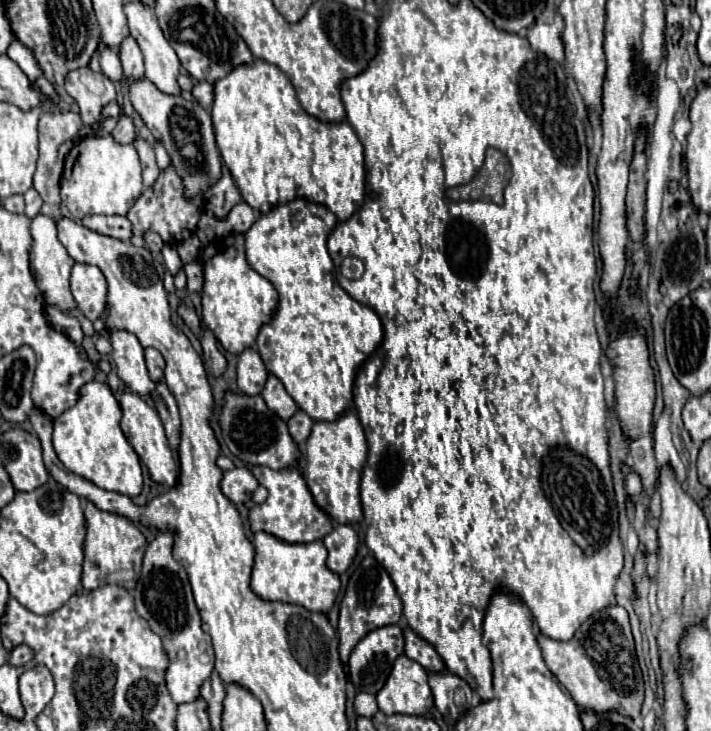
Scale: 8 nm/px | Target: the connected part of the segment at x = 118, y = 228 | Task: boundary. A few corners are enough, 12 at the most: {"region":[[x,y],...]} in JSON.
{"region":[[86,216],[82,224],[98,234],[130,240],[124,216]]}

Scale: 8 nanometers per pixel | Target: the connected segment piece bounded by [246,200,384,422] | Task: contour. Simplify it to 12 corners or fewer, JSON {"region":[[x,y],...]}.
{"region":[[294,200],[246,232],[280,294],[256,348],[334,422],[384,334],[336,280],[338,218]]}

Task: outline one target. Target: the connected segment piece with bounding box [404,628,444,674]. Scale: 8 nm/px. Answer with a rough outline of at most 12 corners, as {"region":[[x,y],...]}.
{"region":[[404,630],[404,654],[418,662],[428,674],[444,670],[438,652]]}

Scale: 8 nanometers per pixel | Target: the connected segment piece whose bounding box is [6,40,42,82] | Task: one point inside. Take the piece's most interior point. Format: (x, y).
(18, 52)

